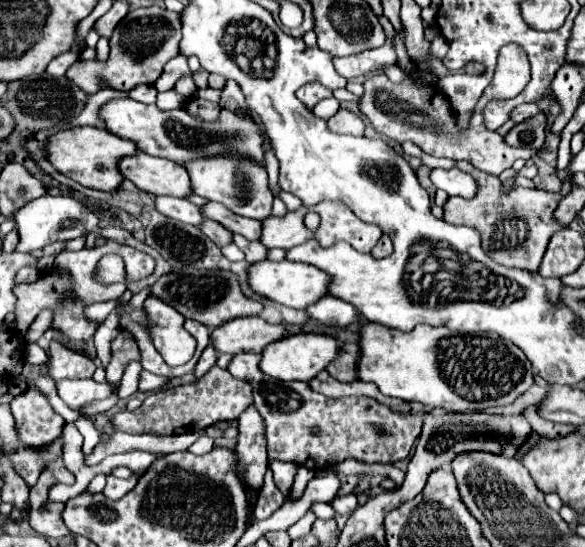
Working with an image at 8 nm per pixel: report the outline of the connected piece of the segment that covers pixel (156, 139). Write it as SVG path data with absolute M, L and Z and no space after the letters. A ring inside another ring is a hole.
M113 98L99 108L99 118L115 136L133 140L133 144L137 144L137 150L159 158L169 158L173 162L187 162L225 152L239 152L243 156L255 158L257 162L263 162L261 128L249 118L239 118L227 110L221 110L221 116L215 124L205 124L189 116L183 108L163 112L155 104L143 104L133 98Z

